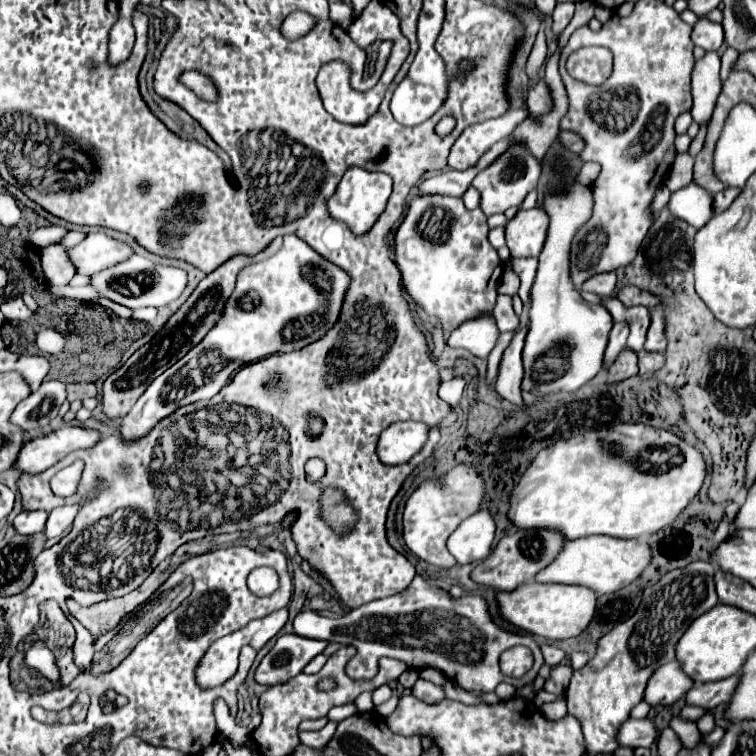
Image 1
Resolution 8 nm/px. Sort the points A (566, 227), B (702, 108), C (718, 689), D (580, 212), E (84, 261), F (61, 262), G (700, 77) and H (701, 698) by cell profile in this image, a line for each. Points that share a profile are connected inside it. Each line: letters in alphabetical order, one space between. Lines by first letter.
A D
B G
C H
E
F

